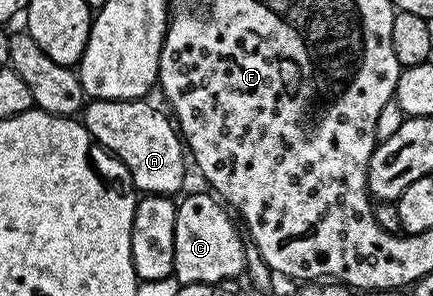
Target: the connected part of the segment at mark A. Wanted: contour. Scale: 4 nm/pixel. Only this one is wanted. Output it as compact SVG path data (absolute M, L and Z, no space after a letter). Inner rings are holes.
M123 97L87 102L84 107L84 126L97 146L99 143L104 150L111 151L126 166L139 192L173 196L186 179L188 159L184 154L184 143L167 112L157 111L142 101L138 97Z

